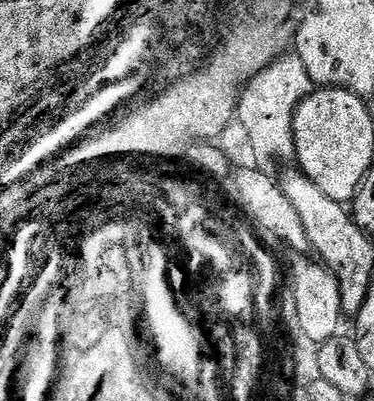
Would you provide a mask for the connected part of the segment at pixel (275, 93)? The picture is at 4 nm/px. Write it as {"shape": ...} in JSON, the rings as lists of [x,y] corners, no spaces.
{"shape":[[[290,54],[277,58],[258,73],[240,93],[236,118],[241,122],[252,154],[259,167],[269,167],[269,162],[295,159],[294,114],[298,106],[314,91],[311,77],[297,56]]]}

